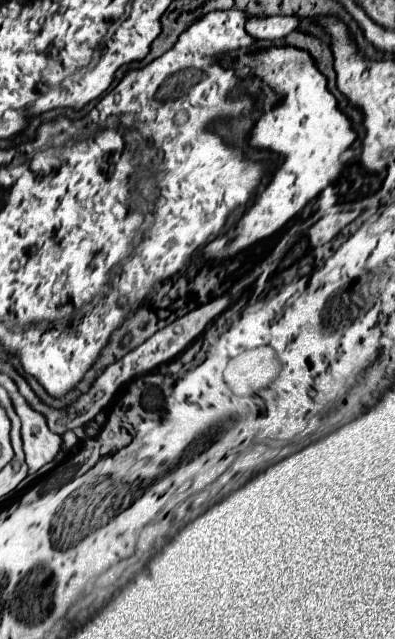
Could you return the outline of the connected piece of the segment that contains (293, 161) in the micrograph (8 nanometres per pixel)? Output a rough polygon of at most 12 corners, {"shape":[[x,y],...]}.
{"shape":[[244,53],[279,96],[249,144],[283,156],[265,192],[203,254],[277,232],[337,180],[353,144],[313,58]]}

